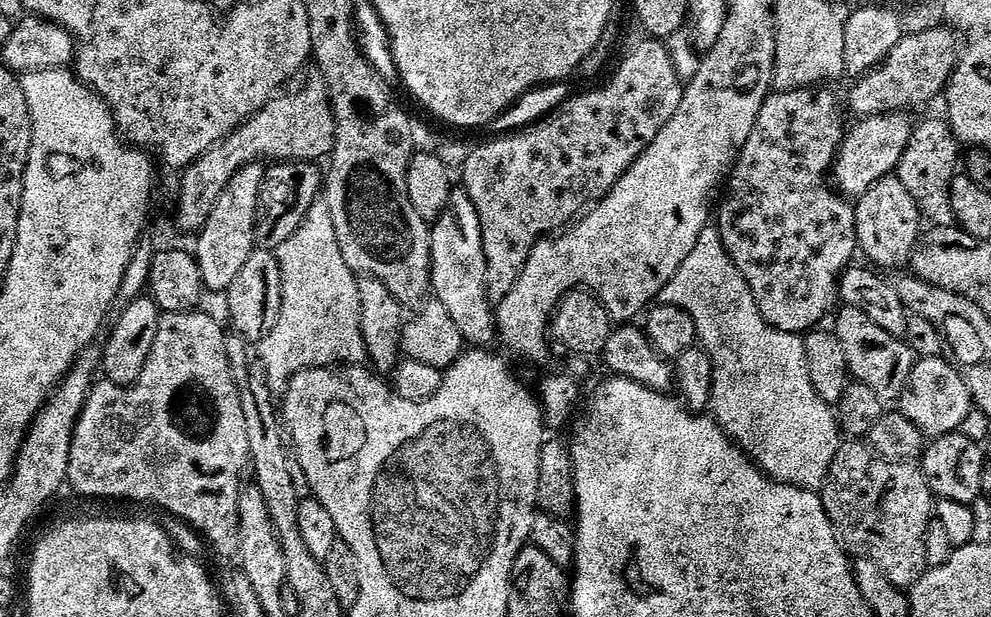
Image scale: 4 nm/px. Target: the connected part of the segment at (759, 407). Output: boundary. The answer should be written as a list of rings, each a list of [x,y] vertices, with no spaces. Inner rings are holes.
[[[718,227],[705,228],[686,262],[661,290],[658,300],[661,305],[681,308],[694,318],[699,343],[714,366],[710,412],[716,423],[765,476],[771,476],[781,484],[794,484],[797,488],[819,489],[829,477],[832,459],[842,443],[837,417],[814,390],[805,337],[766,319],[751,284],[728,255]]]

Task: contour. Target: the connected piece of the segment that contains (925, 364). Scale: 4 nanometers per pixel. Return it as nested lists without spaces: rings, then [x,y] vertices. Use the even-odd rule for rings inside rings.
[[[945,357],[920,358],[911,370],[900,399],[898,410],[912,425],[930,440],[944,435],[957,433],[974,410],[972,391],[969,390],[968,380],[954,364],[946,361]]]

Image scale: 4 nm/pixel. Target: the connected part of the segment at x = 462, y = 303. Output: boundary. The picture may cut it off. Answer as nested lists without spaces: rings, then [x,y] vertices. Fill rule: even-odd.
[[[444,226],[432,228],[432,287],[434,296],[441,300],[450,312],[450,317],[457,323],[458,329],[464,335],[465,341],[472,346],[488,346],[491,340],[497,339],[497,318],[494,311],[494,300],[492,302],[490,289],[488,287],[488,259],[484,249],[484,239],[479,231],[472,230],[463,236],[456,228]]]

